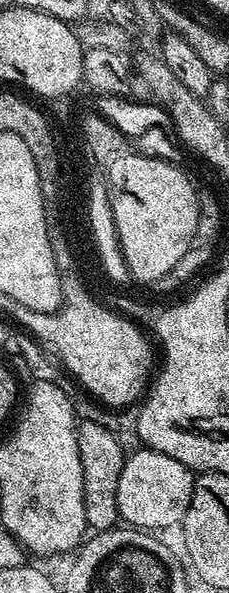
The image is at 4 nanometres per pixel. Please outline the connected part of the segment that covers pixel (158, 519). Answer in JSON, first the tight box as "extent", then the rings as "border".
{"extent":[117,446,194,532],"border":[[[145,446],[130,453],[123,461],[117,488],[120,519],[132,527],[151,532],[180,525],[192,501],[194,477],[192,469],[160,451]]]}

